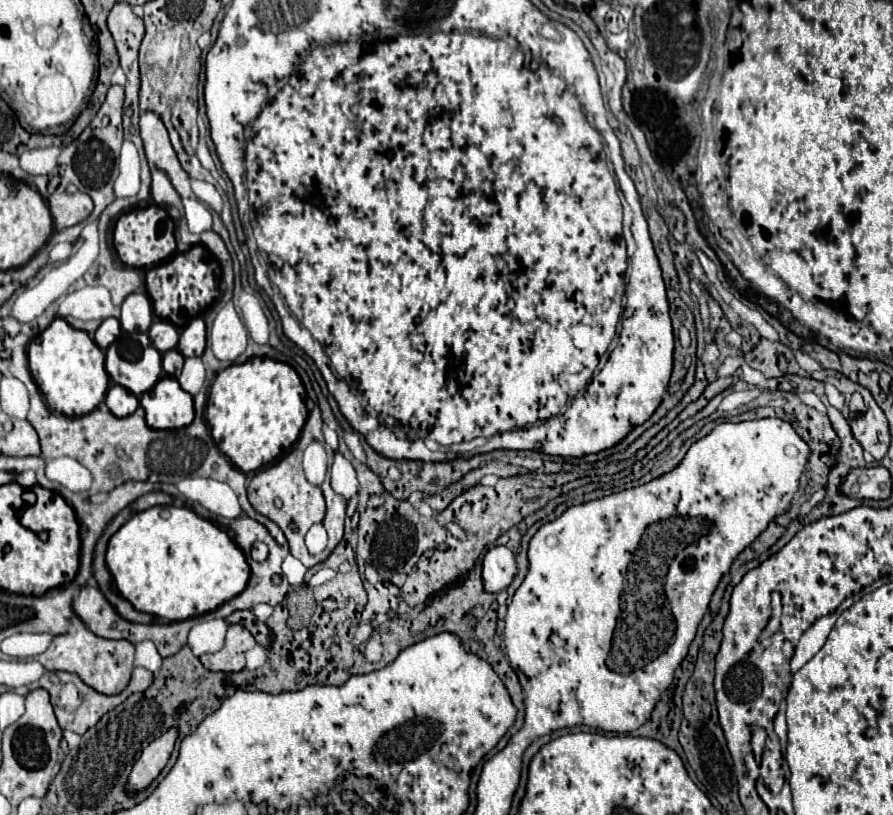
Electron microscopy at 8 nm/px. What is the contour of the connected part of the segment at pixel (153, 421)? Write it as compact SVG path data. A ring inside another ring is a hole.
M163 377L141 397L139 405L151 429L179 429L193 421L193 397L181 389L175 377Z

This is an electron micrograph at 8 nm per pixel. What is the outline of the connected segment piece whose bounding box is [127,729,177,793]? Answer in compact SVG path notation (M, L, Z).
M169 729L165 735L161 735L151 745L147 745L139 761L133 765L131 777L127 779L127 793L139 793L151 785L151 781L167 765L175 739L177 739L177 729Z

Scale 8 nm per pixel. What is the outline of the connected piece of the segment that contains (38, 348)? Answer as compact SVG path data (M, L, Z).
M55 319L43 333L39 333L27 347L29 369L39 385L51 411L67 417L81 417L91 413L103 399L109 387L105 371L105 355L93 339L79 329L73 329L65 319Z

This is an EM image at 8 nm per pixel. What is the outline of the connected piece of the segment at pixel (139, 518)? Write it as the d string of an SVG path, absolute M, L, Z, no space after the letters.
M151 507L135 513L109 541L107 567L113 575L115 587L133 609L149 613L167 621L185 621L215 611L225 601L239 595L249 581L249 565L245 555L233 539L221 531L213 521L195 515L189 507Z

